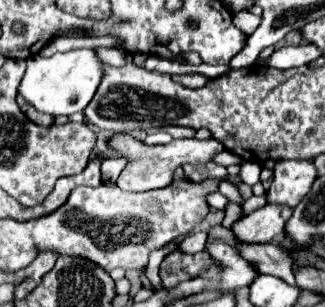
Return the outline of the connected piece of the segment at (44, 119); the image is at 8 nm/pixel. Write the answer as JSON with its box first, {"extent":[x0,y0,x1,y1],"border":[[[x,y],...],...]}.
{"extent":[17,94,55,126],"border":[[[21,94],[17,96],[17,104],[19,104],[19,108],[35,122],[35,124],[39,124],[39,126],[51,126],[53,122],[55,122],[55,116],[49,116],[49,114],[43,114],[43,112],[37,112]]]}

